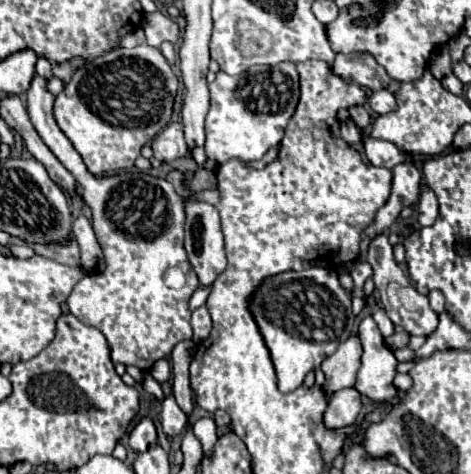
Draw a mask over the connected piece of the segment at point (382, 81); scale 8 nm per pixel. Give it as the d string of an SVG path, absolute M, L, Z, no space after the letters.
M336 55L332 61L332 71L342 79L352 79L372 91L388 89L390 83L386 71L382 71L382 67L378 67L370 55Z

